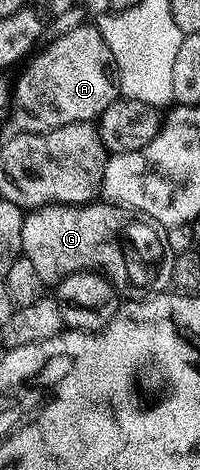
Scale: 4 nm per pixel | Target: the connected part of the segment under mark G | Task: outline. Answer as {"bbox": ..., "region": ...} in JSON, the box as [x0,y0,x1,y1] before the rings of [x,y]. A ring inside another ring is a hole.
{"bbox":[21,201,175,293],"region":[[[92,201],[82,205],[54,203],[52,207],[28,210],[21,225],[22,258],[33,261],[37,277],[44,285],[58,285],[65,277],[78,271],[93,271],[106,275],[120,292],[163,293],[171,287],[175,252],[169,247],[168,228],[162,227],[153,217],[115,207],[106,201]]]}

